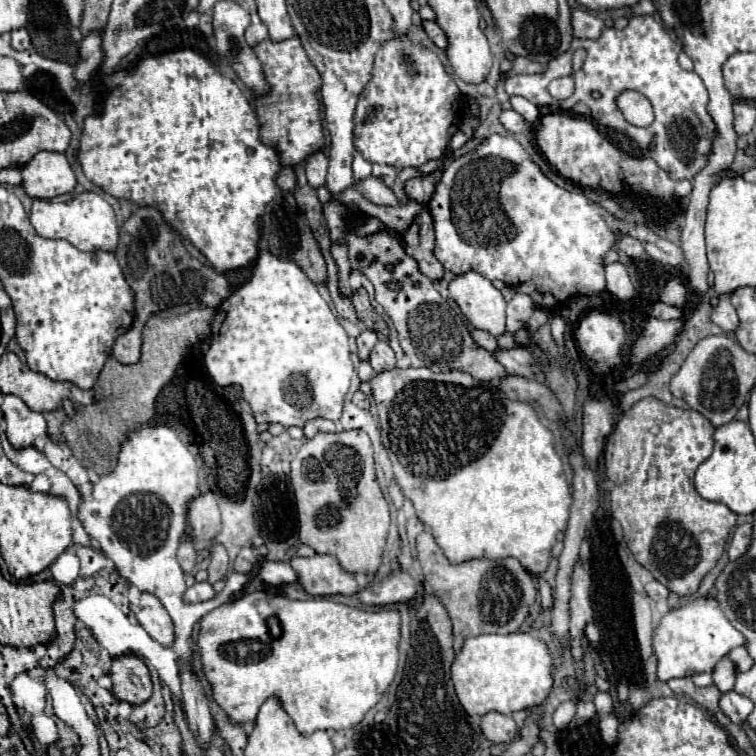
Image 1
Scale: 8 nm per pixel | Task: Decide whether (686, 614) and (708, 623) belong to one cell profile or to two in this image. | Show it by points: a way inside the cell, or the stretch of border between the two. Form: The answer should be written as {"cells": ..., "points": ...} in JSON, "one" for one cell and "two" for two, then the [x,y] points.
{"cells":"one","points":[[698,615]]}

